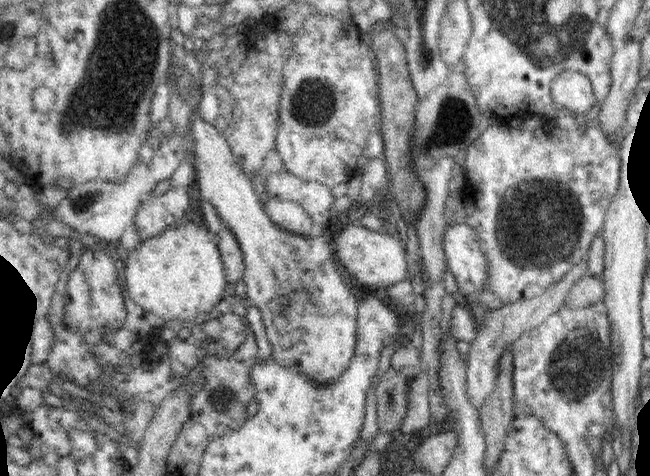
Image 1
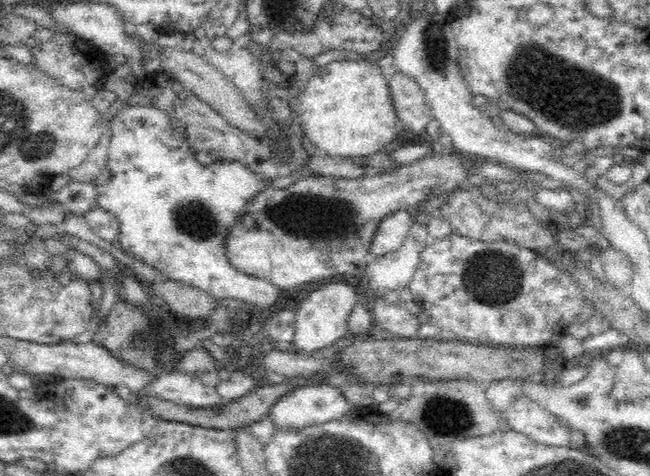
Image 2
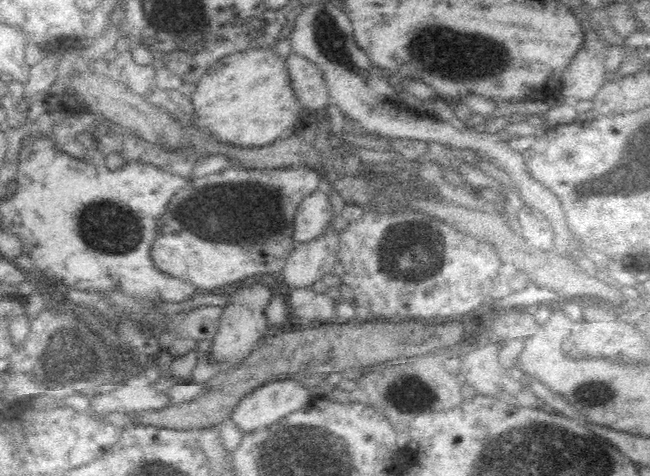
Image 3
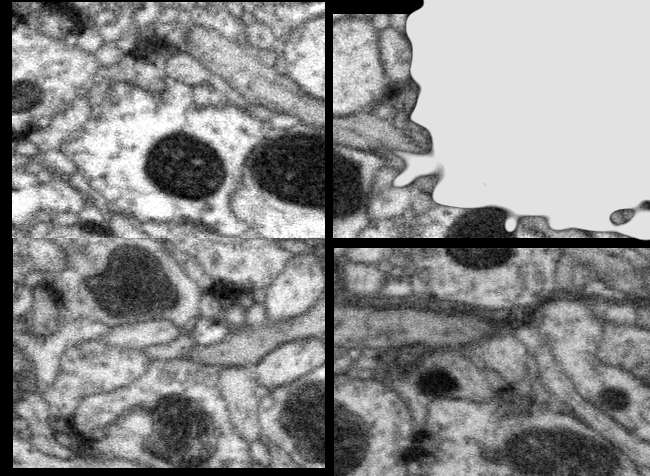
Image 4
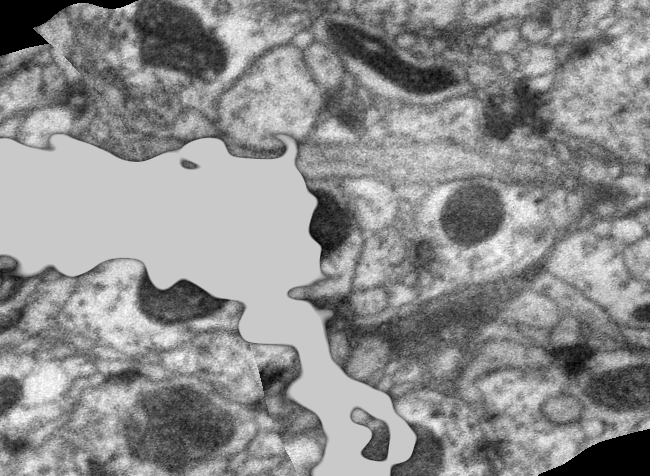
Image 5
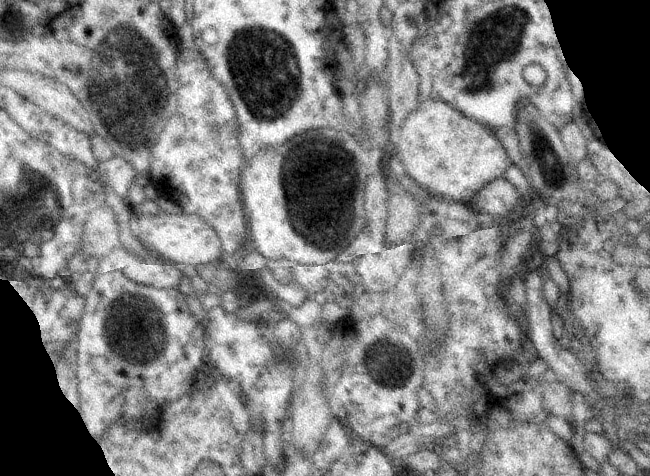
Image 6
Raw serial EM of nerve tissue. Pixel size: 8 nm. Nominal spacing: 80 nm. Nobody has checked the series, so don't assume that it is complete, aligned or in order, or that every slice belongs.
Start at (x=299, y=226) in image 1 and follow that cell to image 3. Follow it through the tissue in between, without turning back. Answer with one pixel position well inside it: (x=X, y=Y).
(x=314, y=217)

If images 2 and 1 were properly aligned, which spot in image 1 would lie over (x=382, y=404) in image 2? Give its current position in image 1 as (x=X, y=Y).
(x=459, y=189)

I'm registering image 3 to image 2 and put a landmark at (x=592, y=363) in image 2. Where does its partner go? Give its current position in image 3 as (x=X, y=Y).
(x=521, y=322)

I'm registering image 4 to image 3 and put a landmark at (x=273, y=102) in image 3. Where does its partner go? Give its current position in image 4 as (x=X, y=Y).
(x=359, y=75)

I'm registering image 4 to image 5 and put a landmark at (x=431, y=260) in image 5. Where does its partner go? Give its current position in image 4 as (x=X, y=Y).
(x=425, y=267)

